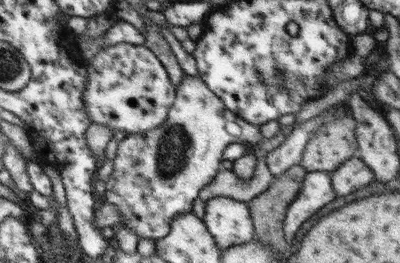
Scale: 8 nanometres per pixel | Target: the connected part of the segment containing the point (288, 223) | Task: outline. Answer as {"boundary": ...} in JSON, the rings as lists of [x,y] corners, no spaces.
{"boundary":[[[324,171],[310,172],[306,175],[300,191],[288,207],[283,226],[285,243],[292,242],[296,230],[310,216],[334,200],[331,174]]]}

